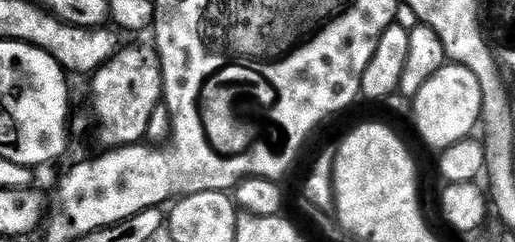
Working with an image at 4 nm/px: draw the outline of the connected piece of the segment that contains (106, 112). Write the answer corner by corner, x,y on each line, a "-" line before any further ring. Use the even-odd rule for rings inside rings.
122,48
115,56
90,78
91,113
95,116
95,137
104,146
104,150
117,150
123,146
140,144
147,137
150,117
154,107
161,103
163,83
159,75
152,81
136,81
135,87
129,87
127,77
137,73
135,69
123,69
123,65
143,65
146,71
160,72
159,56
154,48
-
143,85
143,89
139,86

